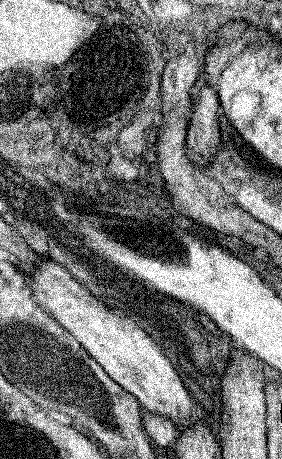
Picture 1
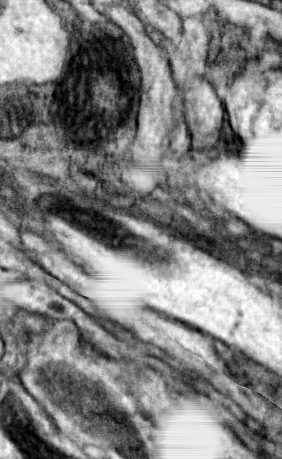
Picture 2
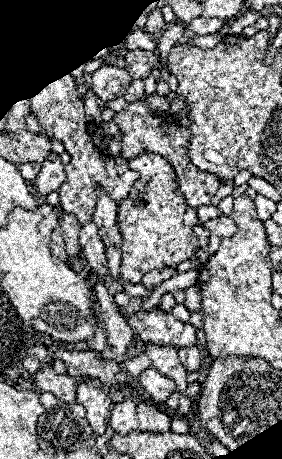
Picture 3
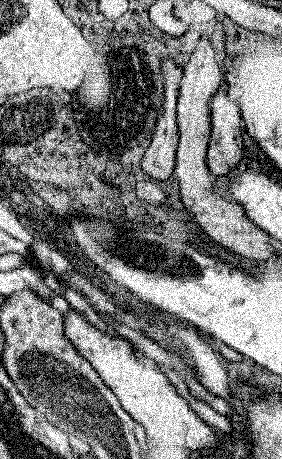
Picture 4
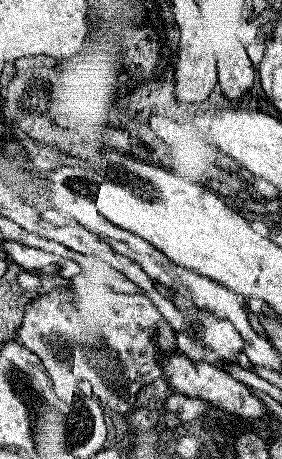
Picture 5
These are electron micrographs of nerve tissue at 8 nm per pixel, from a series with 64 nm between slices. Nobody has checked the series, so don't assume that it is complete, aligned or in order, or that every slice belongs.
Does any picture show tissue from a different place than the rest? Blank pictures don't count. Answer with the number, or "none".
3

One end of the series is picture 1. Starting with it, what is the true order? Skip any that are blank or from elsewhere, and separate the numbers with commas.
1, 4, 2, 5

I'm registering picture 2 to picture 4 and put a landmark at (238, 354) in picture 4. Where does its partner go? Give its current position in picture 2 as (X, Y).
(223, 344)

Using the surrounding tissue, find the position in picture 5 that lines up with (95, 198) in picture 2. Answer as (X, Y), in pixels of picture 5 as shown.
(125, 154)

